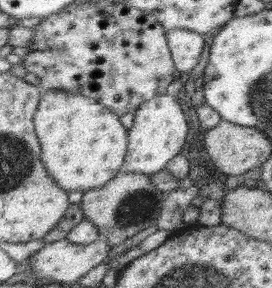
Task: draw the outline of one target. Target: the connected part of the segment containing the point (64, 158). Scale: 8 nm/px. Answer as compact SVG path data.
M54 89L44 93L35 121L37 134L43 143L44 163L47 164L52 178L56 179L64 190L68 192L80 190L80 192L87 193L89 190L106 186L121 174L121 170L127 162L131 134L128 128L122 124L120 115L114 113L110 107L106 107L92 98L84 97L84 95Z

